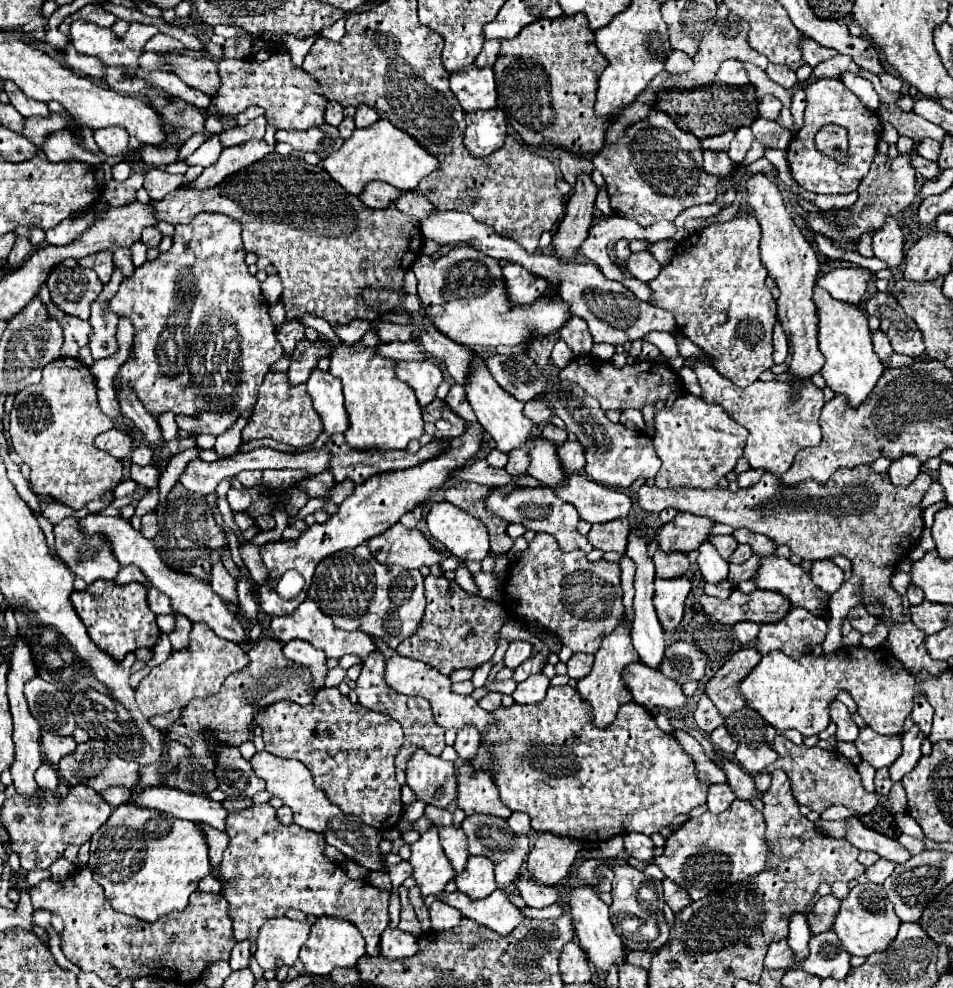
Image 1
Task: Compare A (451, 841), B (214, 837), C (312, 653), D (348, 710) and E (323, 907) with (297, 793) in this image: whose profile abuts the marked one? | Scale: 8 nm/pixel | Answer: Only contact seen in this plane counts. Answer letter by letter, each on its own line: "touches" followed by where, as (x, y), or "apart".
A: apart
B: apart
C: apart
D: touches (323, 790)
E: touches (312, 830)

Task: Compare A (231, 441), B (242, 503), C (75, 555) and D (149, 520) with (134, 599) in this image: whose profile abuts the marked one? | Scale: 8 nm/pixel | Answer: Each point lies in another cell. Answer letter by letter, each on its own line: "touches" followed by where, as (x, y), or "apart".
A: apart
B: apart
C: touches (101, 579)
D: apart

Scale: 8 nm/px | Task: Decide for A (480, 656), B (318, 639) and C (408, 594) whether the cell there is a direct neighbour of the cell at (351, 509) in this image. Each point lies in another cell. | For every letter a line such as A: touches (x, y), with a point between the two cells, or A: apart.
A: apart
B: touches (293, 610)
C: touches (326, 557)

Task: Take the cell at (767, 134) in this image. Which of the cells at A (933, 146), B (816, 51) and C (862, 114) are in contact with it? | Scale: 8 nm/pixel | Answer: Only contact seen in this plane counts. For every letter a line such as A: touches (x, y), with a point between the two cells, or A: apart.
A: apart
B: apart
C: touches (789, 142)

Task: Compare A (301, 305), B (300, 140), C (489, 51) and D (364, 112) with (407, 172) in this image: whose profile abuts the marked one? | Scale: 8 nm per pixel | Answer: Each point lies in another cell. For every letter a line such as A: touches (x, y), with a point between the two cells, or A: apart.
A: touches (337, 182)
B: touches (334, 151)
C: apart
D: touches (368, 125)

